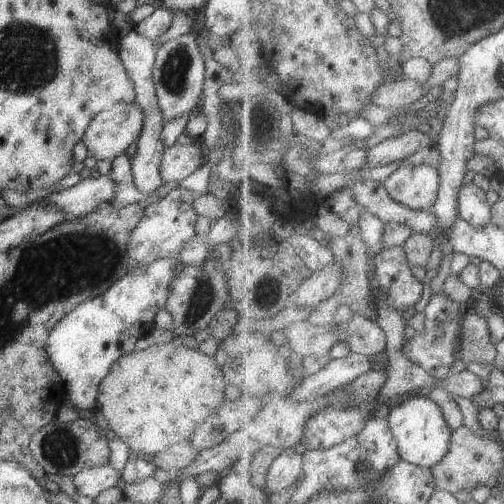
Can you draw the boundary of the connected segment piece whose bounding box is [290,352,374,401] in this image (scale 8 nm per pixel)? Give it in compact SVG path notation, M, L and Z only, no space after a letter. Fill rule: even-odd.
M352 352L347 357L332 359L320 372L308 375L291 394L296 401L315 401L337 388L350 385L358 377L372 371L372 357Z

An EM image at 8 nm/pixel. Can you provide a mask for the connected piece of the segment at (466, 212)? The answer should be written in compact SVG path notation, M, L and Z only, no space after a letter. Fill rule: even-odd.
M476 182L461 188L459 203L461 217L474 226L483 227L493 222L493 204L486 190L482 190Z

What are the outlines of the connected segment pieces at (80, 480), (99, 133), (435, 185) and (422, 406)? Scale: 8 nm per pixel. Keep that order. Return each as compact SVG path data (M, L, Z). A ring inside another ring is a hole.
M109 464L99 467L82 469L71 479L77 493L95 499L100 492L116 486L120 473L116 472Z
M120 101L94 115L81 141L88 156L111 161L140 136L143 122L143 112L135 102Z
M427 164L402 167L384 183L395 201L411 209L431 210L441 193L441 171Z
M411 394L405 402L398 404L388 417L401 446L404 461L432 469L450 452L454 430L445 417L445 410L430 396Z

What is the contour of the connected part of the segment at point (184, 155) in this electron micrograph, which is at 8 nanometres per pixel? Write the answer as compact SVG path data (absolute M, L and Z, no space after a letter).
M183 138L170 147L165 147L160 172L163 182L177 185L202 166L206 158L200 156L197 140Z

